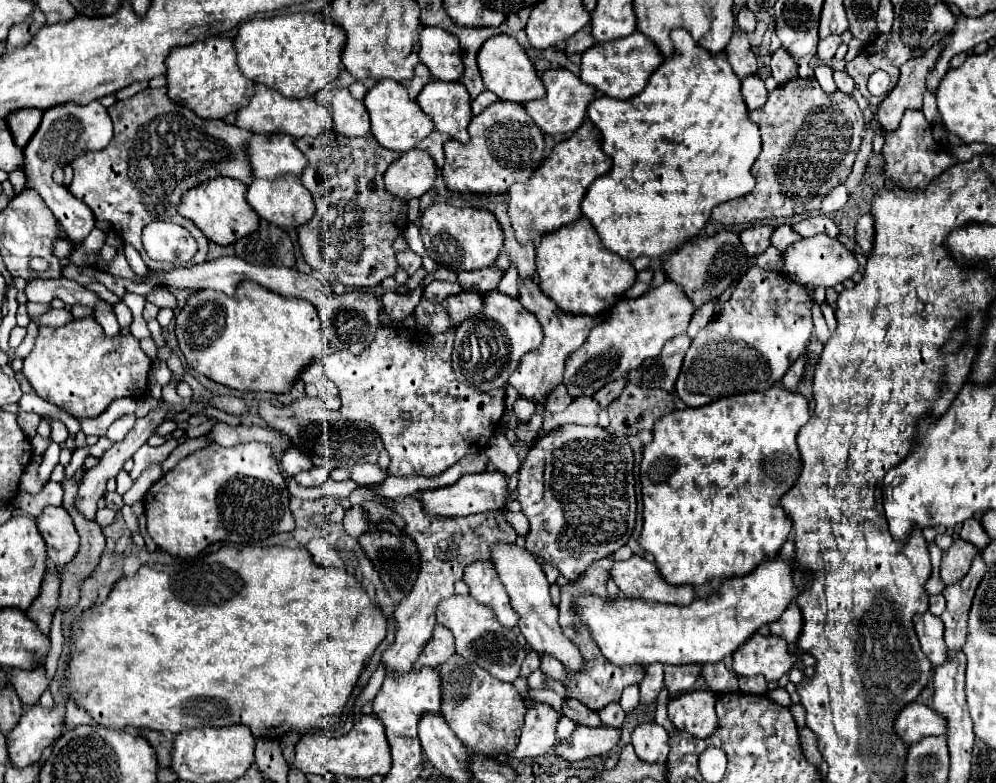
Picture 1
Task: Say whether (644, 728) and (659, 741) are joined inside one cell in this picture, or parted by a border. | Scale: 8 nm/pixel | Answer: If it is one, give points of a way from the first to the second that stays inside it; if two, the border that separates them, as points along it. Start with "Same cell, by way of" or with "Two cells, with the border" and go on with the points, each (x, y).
Same cell, by way of (653, 741)

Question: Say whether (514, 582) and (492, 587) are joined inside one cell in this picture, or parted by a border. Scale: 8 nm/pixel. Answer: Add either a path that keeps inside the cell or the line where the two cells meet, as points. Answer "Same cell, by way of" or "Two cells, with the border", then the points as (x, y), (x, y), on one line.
Two cells, with the border (490, 560), (493, 562), (497, 575), (509, 594), (513, 611), (519, 616), (517, 626)

